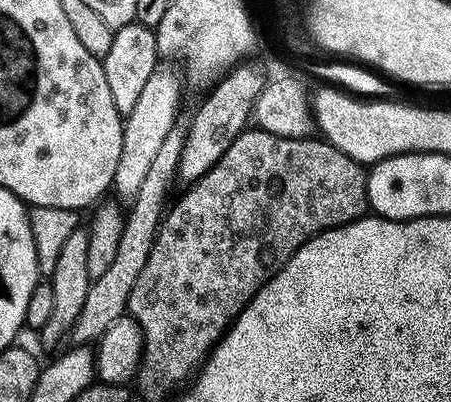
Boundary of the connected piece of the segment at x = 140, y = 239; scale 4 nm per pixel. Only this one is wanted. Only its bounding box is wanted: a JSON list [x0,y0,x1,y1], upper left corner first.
[69,112,192,345]

